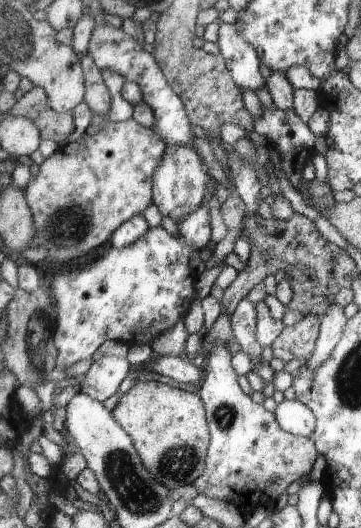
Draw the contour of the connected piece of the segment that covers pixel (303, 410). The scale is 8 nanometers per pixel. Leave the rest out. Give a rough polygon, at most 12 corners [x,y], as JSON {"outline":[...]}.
{"outline":[[284,399],[274,414],[278,424],[299,437],[313,433],[312,410]]}

